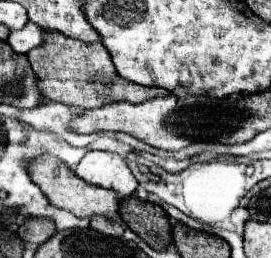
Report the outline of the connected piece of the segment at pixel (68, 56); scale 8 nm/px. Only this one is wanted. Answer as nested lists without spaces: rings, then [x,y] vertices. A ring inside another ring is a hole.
[[[46,31],[42,35],[42,45],[28,51],[28,61],[38,77],[38,89],[42,97],[78,109],[96,109],[114,101],[142,103],[154,97],[168,95],[166,89],[144,87],[120,77],[108,49],[102,43],[74,41],[58,31]]]

